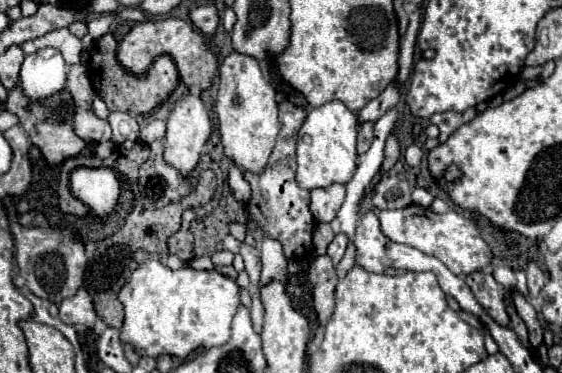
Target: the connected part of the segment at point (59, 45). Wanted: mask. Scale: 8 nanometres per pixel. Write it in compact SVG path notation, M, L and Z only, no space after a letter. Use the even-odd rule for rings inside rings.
M55 29L55 31L49 31L45 33L43 37L37 37L37 39L31 39L27 43L21 45L21 49L25 51L25 55L29 53L35 53L39 49L45 49L45 47L55 47L63 53L63 59L67 65L73 65L73 63L79 63L79 51L77 51L77 37L69 31L69 29Z

